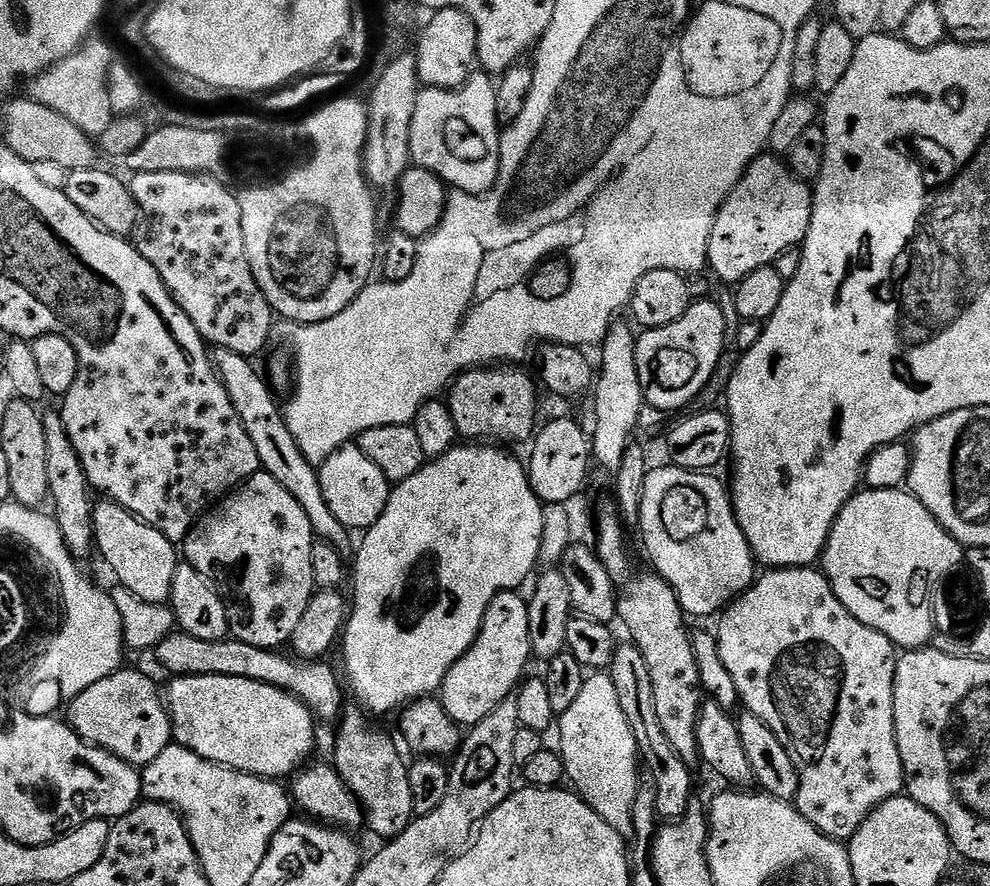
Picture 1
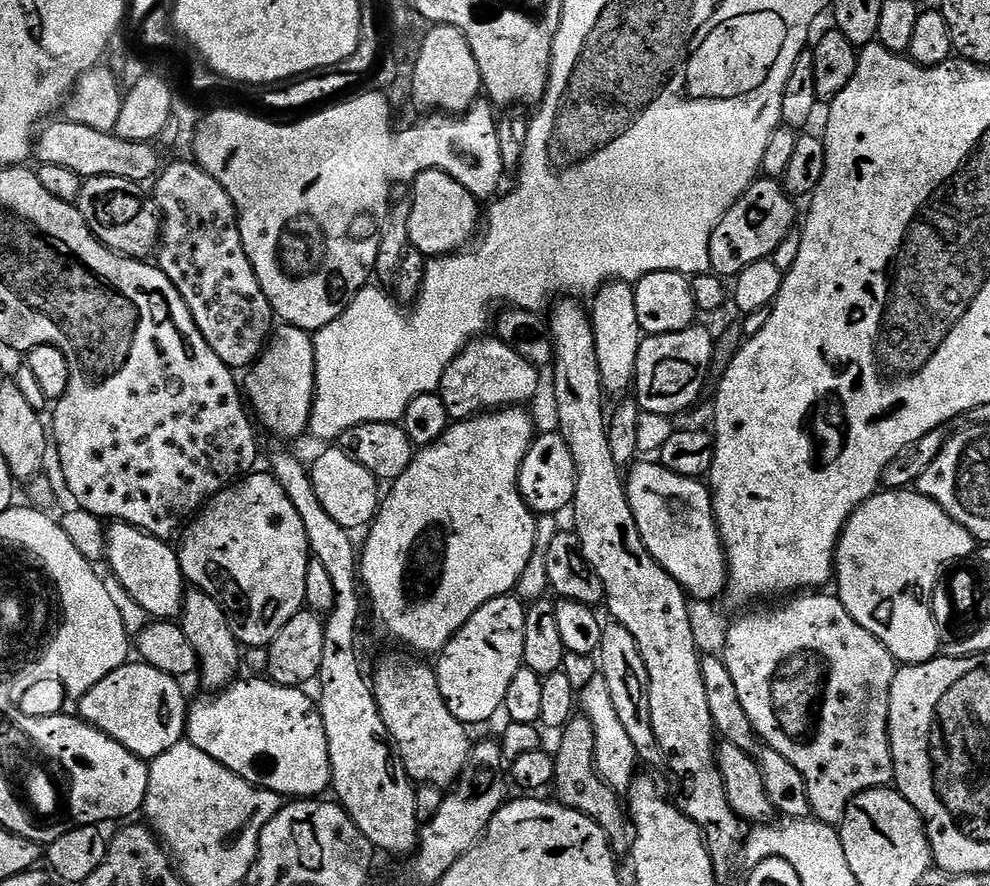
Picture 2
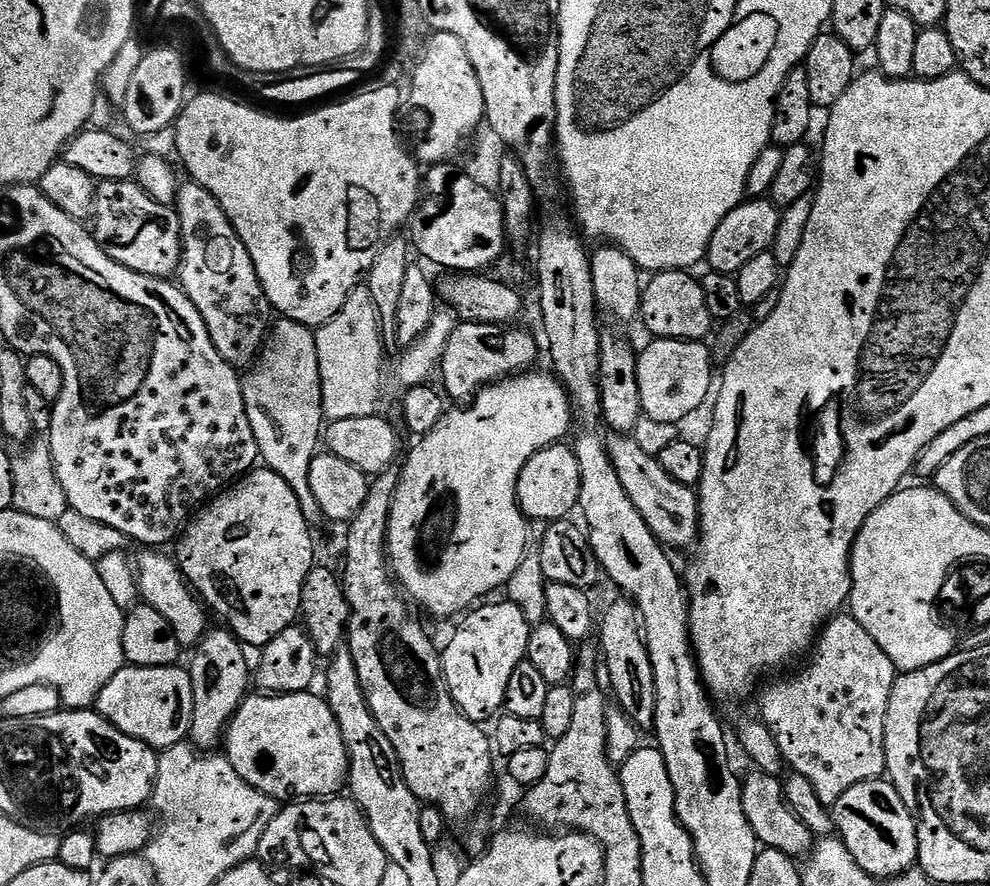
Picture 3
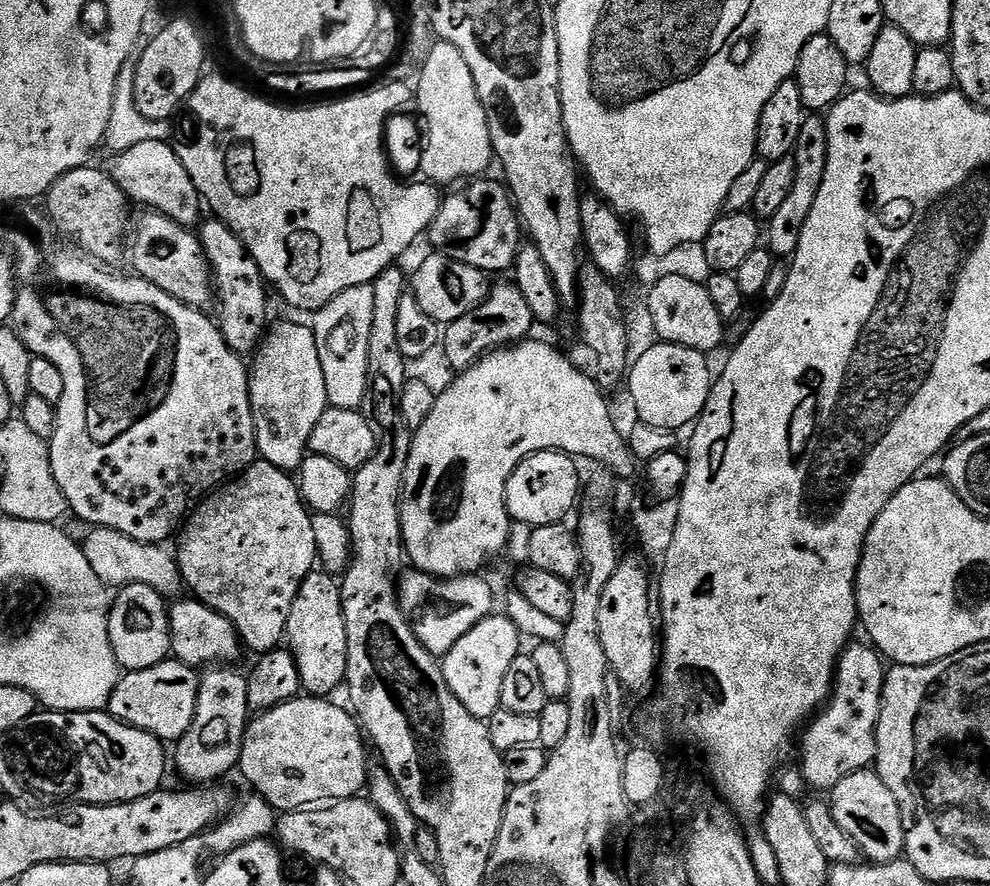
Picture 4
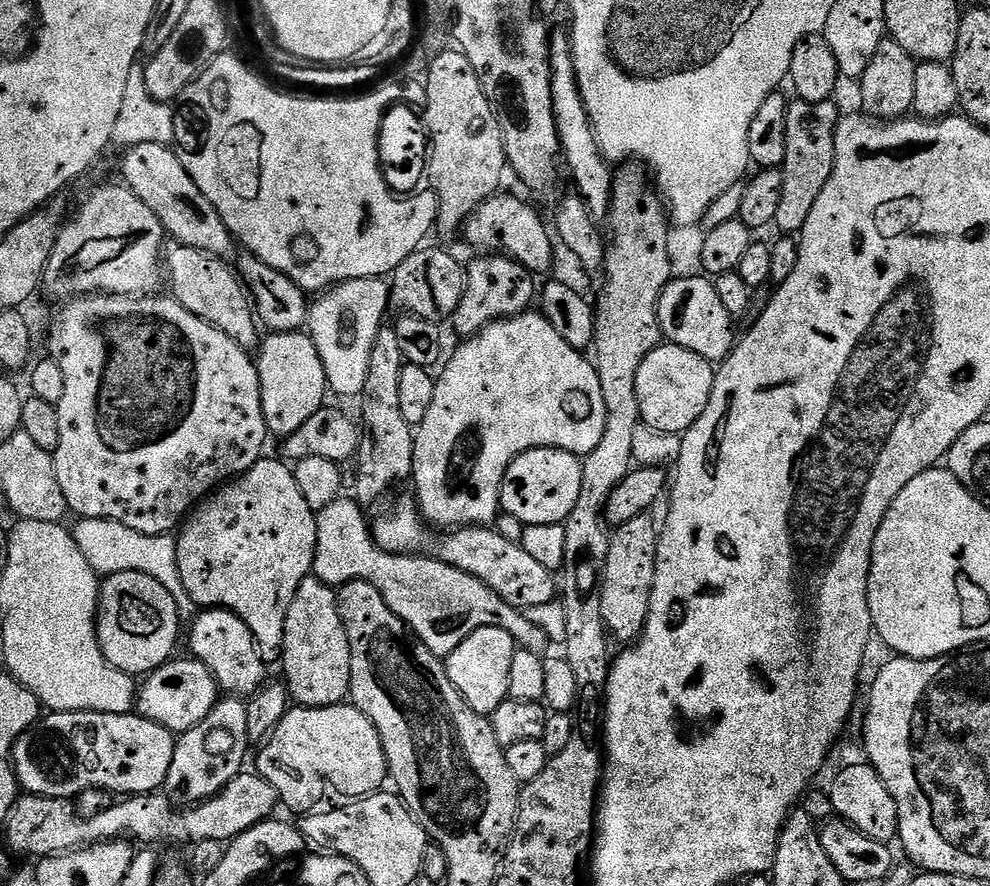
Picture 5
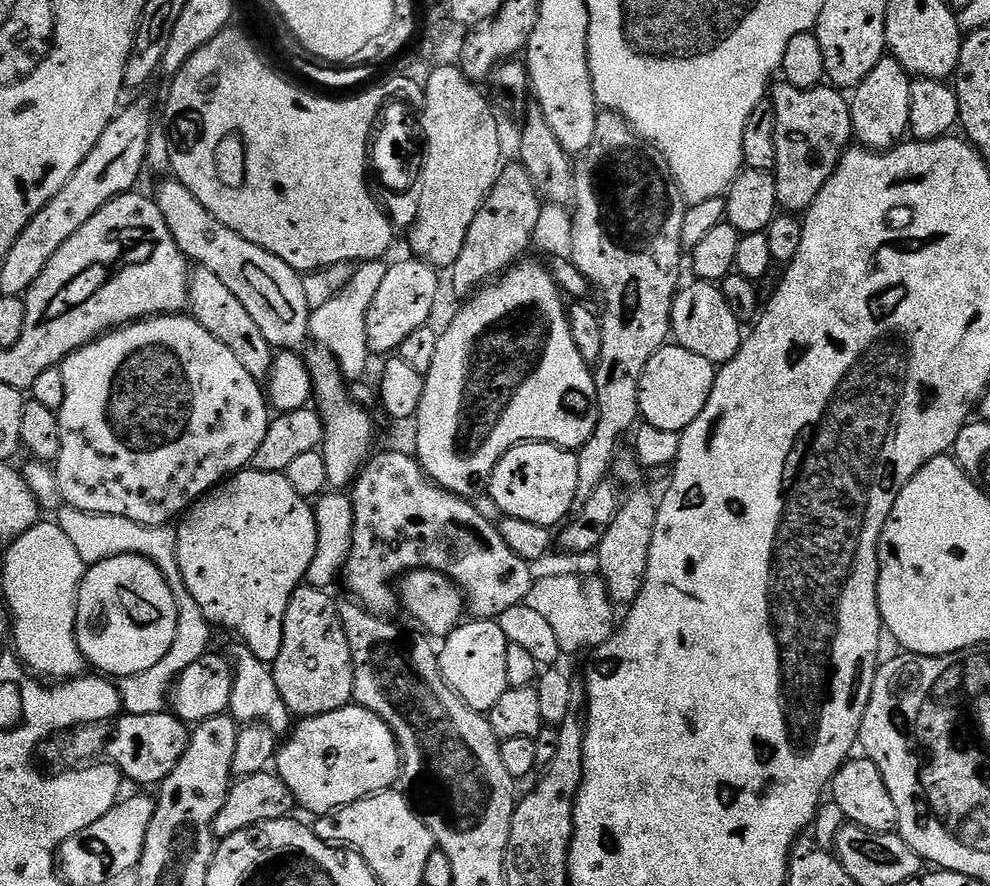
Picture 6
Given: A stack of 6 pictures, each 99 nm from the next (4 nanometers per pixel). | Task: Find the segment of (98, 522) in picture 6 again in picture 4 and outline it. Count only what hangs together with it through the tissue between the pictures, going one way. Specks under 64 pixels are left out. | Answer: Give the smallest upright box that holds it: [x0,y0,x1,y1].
[82,527,185,598]

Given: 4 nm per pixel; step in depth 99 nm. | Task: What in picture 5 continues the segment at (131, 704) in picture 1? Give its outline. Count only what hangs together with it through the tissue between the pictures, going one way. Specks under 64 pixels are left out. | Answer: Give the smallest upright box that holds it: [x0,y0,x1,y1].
[135,658,218,734]

